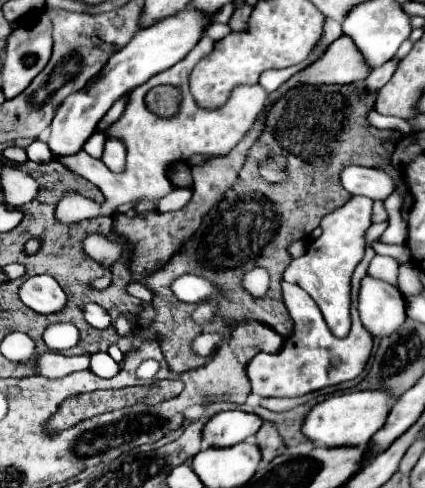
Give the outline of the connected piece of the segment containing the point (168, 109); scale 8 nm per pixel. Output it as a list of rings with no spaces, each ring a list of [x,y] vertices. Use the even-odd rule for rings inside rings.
[[[155,86],[145,96],[145,106],[161,118],[177,114],[179,104],[181,104],[181,90],[177,86]]]

